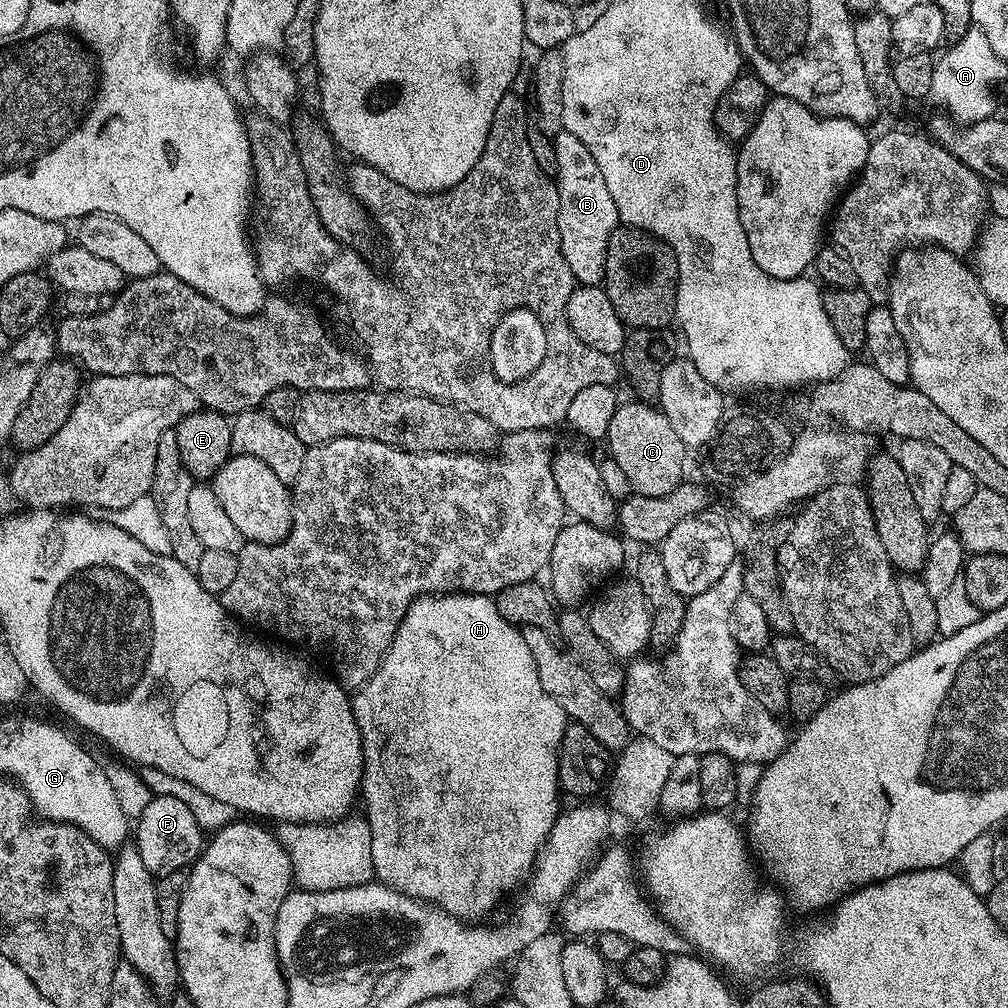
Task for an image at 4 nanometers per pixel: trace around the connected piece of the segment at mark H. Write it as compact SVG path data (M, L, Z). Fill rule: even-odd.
M433 594L422 596L409 606L404 620L388 651L380 659L375 674L360 688L355 689L351 697L354 718L362 738L364 751L364 779L362 781L362 804L368 807L366 819L370 826L371 857L374 858L374 876L387 888L398 890L404 896L413 896L415 900L431 902L444 912L449 912L465 922L480 922L487 912L496 908L496 903L507 892L521 887L527 881L540 849L548 840L554 822L562 811L560 796L562 789L558 778L558 758L564 729L570 721L568 716L542 690L530 646L526 646L524 633L517 625L506 622L498 610L495 599L490 596L471 594Z

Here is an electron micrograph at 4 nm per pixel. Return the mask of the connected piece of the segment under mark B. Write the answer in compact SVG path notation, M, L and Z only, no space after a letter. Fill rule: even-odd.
M565 131L560 132L554 137L554 144L557 168L554 179L560 203L558 234L562 242L562 254L577 285L599 285L604 279L610 234L620 224L618 206L614 206L614 197L606 186L606 178L602 178L602 170L598 170L598 162L594 162L594 154L590 154L590 150L582 146L577 136Z

